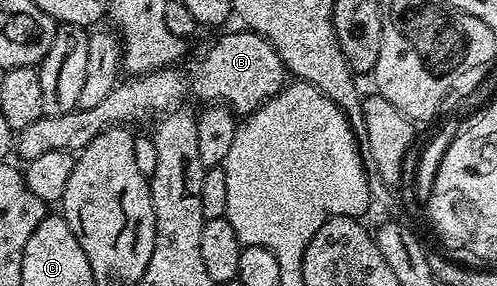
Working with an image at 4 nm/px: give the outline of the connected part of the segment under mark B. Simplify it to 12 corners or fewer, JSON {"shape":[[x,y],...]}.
{"shape":[[220,36],[192,68],[192,92],[236,114],[286,83],[265,36]]}

